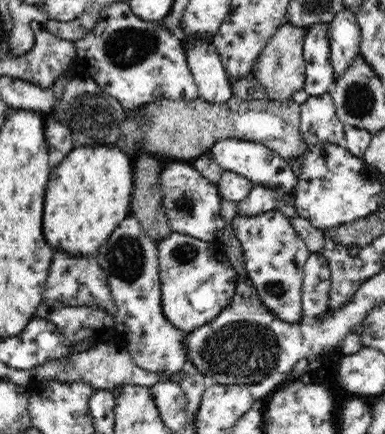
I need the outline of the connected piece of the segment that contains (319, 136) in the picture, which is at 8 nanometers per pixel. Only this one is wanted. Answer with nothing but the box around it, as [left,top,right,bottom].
[300,92,345,152]

